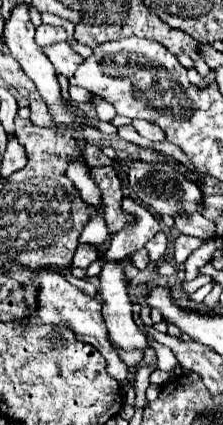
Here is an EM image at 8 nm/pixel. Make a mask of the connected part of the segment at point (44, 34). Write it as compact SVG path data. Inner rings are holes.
M41 23L35 33L35 41L41 47L53 45L53 43L59 43L65 39L67 39L67 31L63 27L53 27L53 25L45 25L45 23Z

